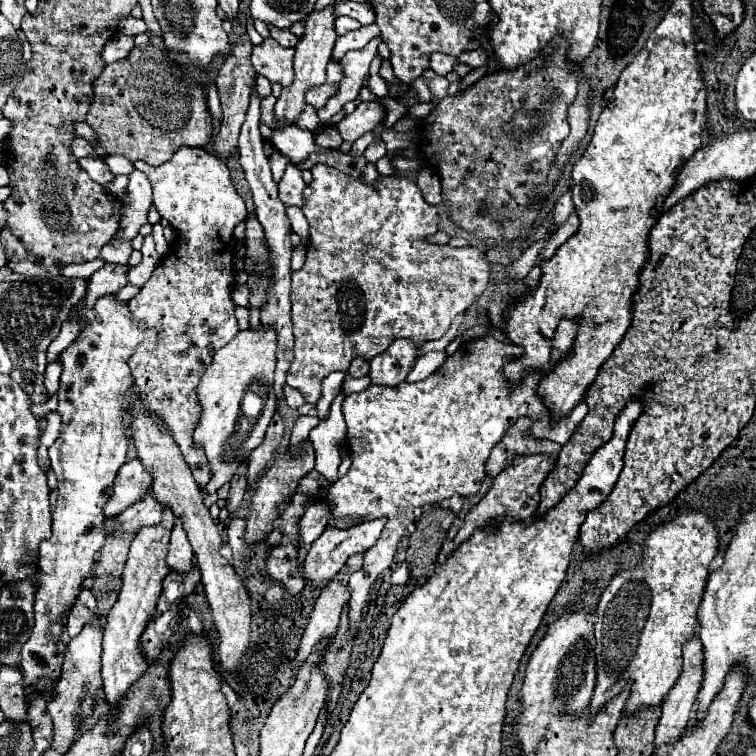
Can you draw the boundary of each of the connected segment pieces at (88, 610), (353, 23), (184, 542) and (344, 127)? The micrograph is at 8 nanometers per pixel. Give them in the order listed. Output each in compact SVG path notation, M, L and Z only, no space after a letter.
M84 588L80 592L80 596L76 598L76 604L72 606L70 614L68 614L68 624L66 624L68 634L76 636L88 620L92 622L94 614L96 614L96 600L94 600L92 592L88 588Z
M338 16L338 20L334 20L334 30L336 30L338 36L344 36L346 32L356 30L356 28L360 28L360 26L362 26L362 24L360 24L358 20L350 18L350 16Z
M176 518L176 524L174 524L174 530L172 530L172 538L170 538L170 552L166 556L166 564L172 572L190 572L192 566L194 566L194 552L192 552L192 546L186 538L186 532L184 528L180 526L180 518Z
M380 100L374 102L360 102L352 114L346 114L338 124L338 132L344 140L356 142L362 134L370 132L384 116L384 104Z

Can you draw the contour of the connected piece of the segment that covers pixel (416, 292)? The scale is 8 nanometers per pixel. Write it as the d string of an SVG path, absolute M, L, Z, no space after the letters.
M316 164L312 166L312 182L304 188L304 204L302 204L302 212L310 222L310 240L306 246L306 262L302 270L292 270L292 324L294 324L294 362L288 370L286 376L286 384L300 390L306 398L306 402L316 404L316 400L320 400L322 396L322 380L330 374L330 372L346 372L350 362L358 356L372 360L374 356L378 356L380 352L384 352L394 340L398 338L406 338L406 340L414 340L414 342L424 342L424 340L436 340L442 338L452 320L460 314L466 312L476 298L480 298L480 294L486 290L488 286L488 278L490 278L490 268L488 262L484 260L484 256L480 254L478 248L474 246L466 246L466 248L452 248L452 246L436 246L436 244L426 244L426 238L430 234L436 234L438 230L438 212L436 206L428 204L422 198L420 188L406 180L406 178L398 178L398 176L380 176L374 186L366 186L358 180L352 180L350 176L346 176L344 172L324 166L324 164Z

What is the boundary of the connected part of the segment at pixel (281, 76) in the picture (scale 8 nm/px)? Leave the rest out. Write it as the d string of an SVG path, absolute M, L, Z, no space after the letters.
M266 38L252 50L252 66L256 68L256 72L282 86L288 86L294 78L292 58L294 48L284 48L274 38Z

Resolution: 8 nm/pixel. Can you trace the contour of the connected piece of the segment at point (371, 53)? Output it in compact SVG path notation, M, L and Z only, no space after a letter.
M372 38L372 42L360 50L352 50L348 52L342 60L340 60L340 66L342 66L342 80L338 84L338 92L336 96L332 96L328 100L328 104L324 108L318 110L318 118L320 118L320 124L326 124L334 114L338 114L342 110L342 106L350 100L356 100L360 88L362 88L362 82L366 80L368 76L368 68L370 68L370 62L374 60L374 56L378 54L378 44L382 42L382 38Z

